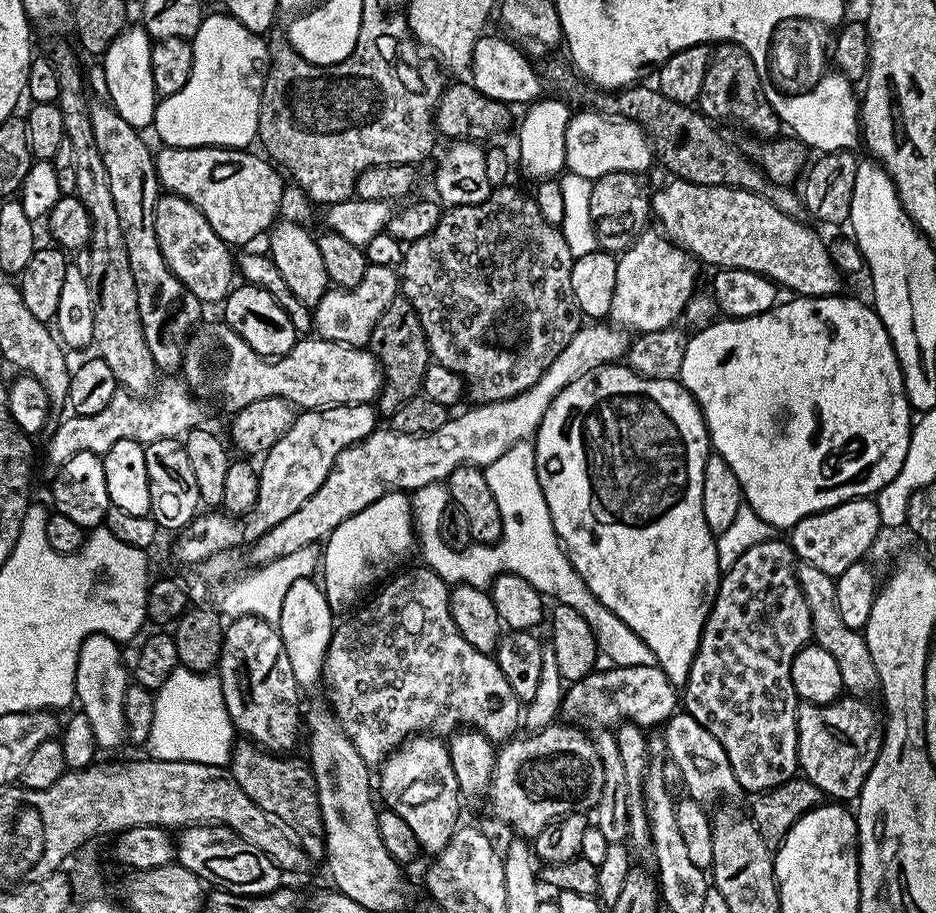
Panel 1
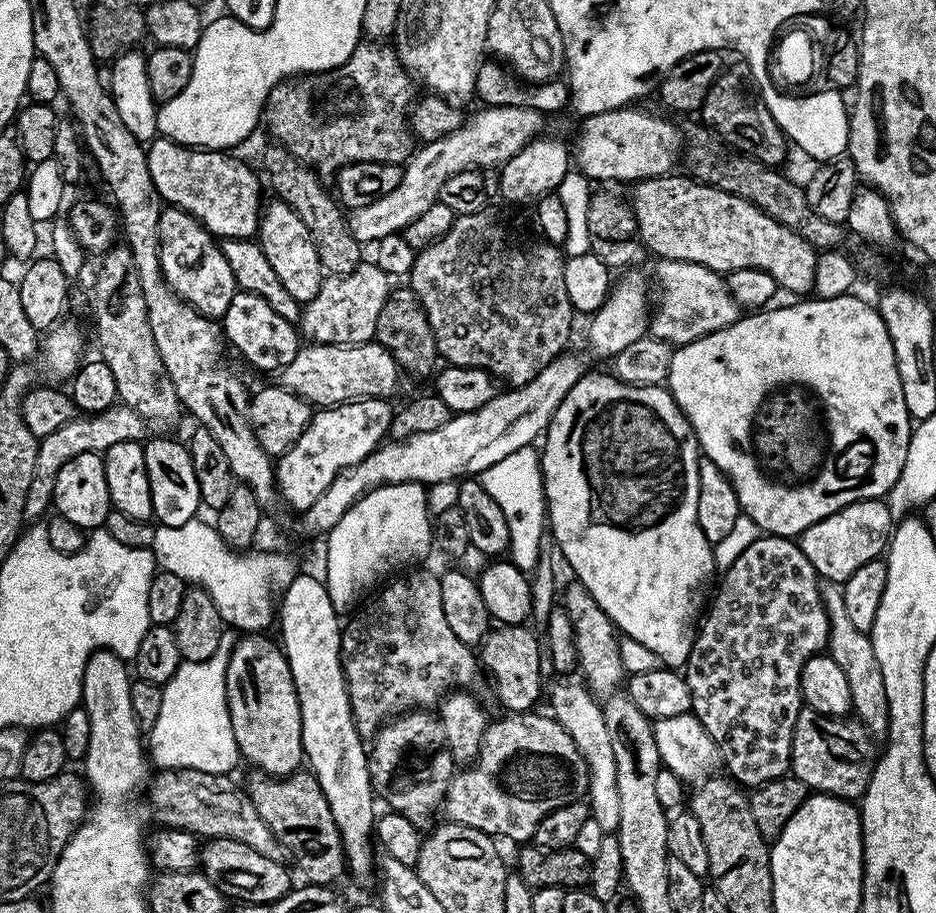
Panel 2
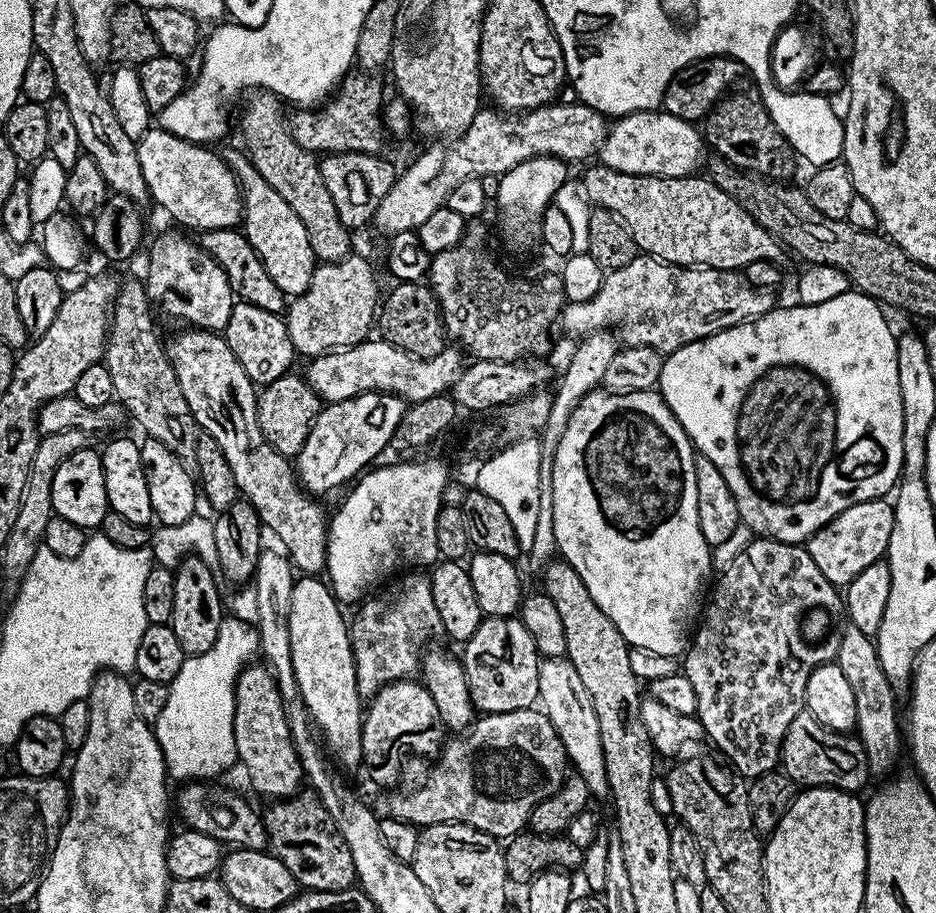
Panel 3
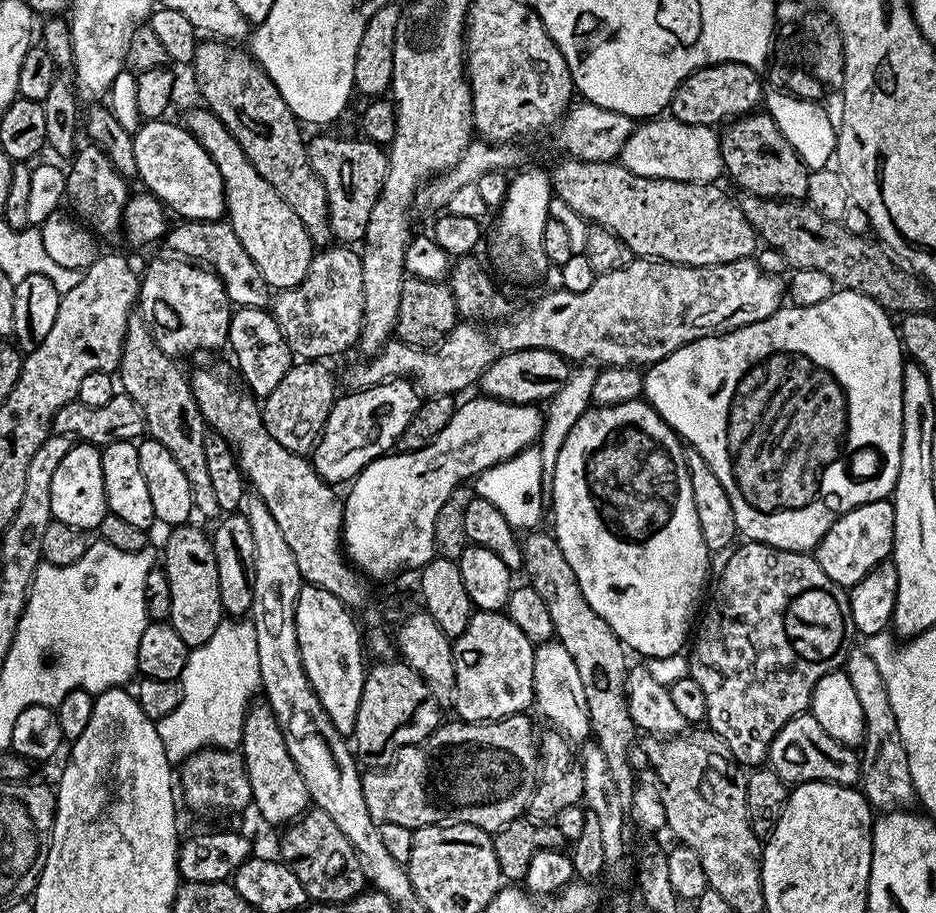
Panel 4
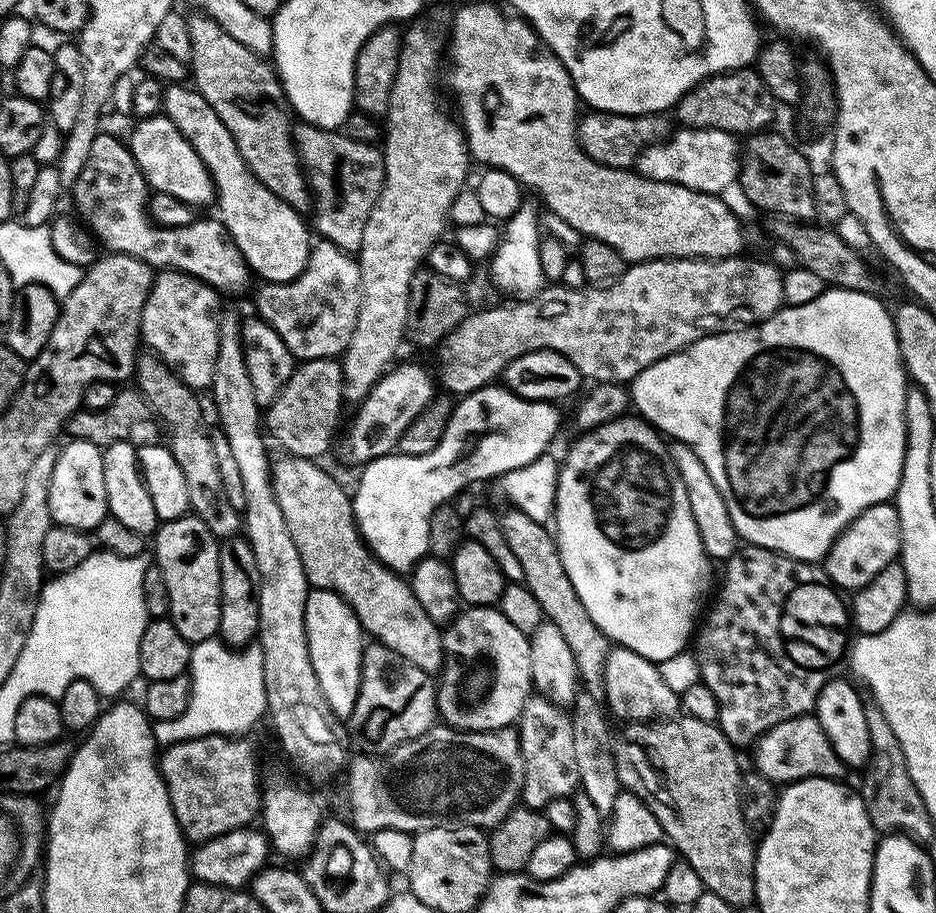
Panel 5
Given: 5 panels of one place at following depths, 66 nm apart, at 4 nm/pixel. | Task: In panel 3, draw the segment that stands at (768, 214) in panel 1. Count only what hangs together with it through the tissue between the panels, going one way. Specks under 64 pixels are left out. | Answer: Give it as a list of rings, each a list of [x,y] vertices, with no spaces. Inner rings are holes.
[[[595,167],[582,177],[585,194],[595,207],[610,210],[628,227],[641,253],[668,264],[725,270],[742,270],[750,262],[781,259],[780,241],[758,226],[710,178],[700,174],[639,176]]]

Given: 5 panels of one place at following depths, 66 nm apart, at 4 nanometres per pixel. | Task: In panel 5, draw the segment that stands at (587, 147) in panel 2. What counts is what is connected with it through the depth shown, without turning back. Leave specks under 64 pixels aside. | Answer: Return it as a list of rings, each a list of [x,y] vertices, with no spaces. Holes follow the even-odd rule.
[[[681,127],[673,131],[671,137],[662,144],[651,144],[647,150],[638,157],[635,163],[640,175],[657,180],[658,182],[670,182],[681,184],[690,190],[699,192],[711,192],[713,194],[724,194],[728,187],[737,183],[742,169],[742,156],[738,151],[738,140],[731,132],[722,130],[706,130],[705,128]]]

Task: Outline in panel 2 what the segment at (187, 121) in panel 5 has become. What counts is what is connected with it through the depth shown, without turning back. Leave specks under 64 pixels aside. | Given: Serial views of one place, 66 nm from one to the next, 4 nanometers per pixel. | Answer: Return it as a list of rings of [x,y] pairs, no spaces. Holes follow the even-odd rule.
[[[273,199],[273,204],[263,209],[260,218],[258,243],[266,254],[270,266],[274,266],[274,274],[278,274],[278,282],[286,286],[286,294],[294,298],[301,306],[309,304],[318,294],[326,275],[322,262],[318,258],[318,250],[312,241],[310,230],[306,230],[306,222],[298,218],[291,204],[283,200]]]

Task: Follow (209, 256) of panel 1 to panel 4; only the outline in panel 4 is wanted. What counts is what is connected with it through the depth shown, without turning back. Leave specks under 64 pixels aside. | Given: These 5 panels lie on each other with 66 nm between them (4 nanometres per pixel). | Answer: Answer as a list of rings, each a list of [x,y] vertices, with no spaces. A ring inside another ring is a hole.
[[[160,256],[157,260],[152,260],[145,266],[144,272],[142,268],[142,275],[140,276],[140,299],[138,301],[138,315],[140,319],[146,322],[146,326],[152,332],[154,342],[158,342],[158,346],[165,354],[173,358],[181,358],[180,356],[192,356],[195,352],[212,352],[215,348],[224,348],[228,343],[228,327],[232,321],[232,314],[234,311],[234,305],[228,301],[228,295],[226,290],[222,286],[222,282],[213,272],[208,271],[207,268],[191,263],[183,258],[171,258],[167,260],[166,257]]]

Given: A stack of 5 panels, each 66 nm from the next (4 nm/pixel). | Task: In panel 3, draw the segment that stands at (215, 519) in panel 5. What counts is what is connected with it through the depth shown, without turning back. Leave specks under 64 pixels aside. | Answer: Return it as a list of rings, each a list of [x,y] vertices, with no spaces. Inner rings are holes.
[[[124,280],[110,309],[108,347],[103,363],[108,365],[110,379],[114,382],[115,399],[119,400],[133,421],[140,423],[145,437],[162,442],[186,466],[190,473],[196,471],[196,438],[198,429],[190,406],[178,386],[174,366],[168,361],[165,345],[160,344],[156,324],[152,321],[154,305],[144,289],[144,280]]]

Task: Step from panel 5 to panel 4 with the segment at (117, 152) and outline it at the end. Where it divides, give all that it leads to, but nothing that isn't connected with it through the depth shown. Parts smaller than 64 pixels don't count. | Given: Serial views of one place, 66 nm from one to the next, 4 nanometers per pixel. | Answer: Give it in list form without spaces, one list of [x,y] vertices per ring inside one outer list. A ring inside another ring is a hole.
[[[85,143],[85,148],[72,156],[66,168],[64,178],[64,195],[69,209],[97,237],[112,236],[121,231],[124,222],[124,206],[128,202],[130,189],[129,181],[110,162],[110,158],[94,143]],[[70,165],[70,166],[69,166]],[[223,219],[193,220],[180,222],[167,233],[166,241],[173,248],[177,257],[191,263],[201,265],[213,272],[222,282],[228,295],[228,301],[236,308],[262,308],[271,305],[274,296],[267,282],[262,278],[258,266],[254,266],[254,258],[246,254],[246,246],[242,246],[238,234],[234,234],[231,224]]]

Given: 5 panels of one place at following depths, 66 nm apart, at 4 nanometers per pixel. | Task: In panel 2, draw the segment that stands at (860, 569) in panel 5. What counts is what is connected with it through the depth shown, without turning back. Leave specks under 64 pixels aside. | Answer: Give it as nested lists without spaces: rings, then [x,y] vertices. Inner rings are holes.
[[[883,499],[859,500],[814,522],[814,526],[800,533],[798,543],[802,554],[806,554],[814,566],[817,577],[828,582],[843,582],[858,566],[877,559],[885,551],[893,528],[894,517]]]

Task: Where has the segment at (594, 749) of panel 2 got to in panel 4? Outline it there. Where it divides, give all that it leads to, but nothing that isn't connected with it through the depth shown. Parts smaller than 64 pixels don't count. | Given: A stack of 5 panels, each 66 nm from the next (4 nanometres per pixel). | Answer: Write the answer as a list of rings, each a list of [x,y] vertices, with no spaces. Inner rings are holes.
[[[558,642],[539,645],[534,654],[534,704],[549,720],[555,731],[561,732],[565,740],[580,746],[592,736],[590,710],[586,706],[586,690],[582,690],[582,678],[574,658],[566,651],[566,646]]]

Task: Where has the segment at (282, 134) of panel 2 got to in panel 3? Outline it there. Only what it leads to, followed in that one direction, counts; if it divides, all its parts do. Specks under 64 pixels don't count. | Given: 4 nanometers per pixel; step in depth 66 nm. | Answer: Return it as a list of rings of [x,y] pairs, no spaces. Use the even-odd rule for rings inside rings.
[[[359,75],[345,76],[335,89],[334,95],[323,106],[315,110],[297,111],[300,113],[293,120],[291,117],[292,137],[296,139],[298,146],[317,154],[333,152],[376,154],[381,151],[380,147],[384,144],[384,138],[386,139],[384,121],[381,120],[381,111],[386,103],[384,88],[376,78]]]

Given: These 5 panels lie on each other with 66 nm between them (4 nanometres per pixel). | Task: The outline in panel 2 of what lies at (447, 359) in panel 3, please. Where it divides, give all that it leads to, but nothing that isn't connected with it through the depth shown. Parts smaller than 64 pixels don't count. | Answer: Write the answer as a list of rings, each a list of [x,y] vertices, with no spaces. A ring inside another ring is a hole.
[[[369,342],[366,344],[313,344],[302,346],[294,354],[294,362],[290,362],[279,373],[279,383],[307,400],[313,406],[331,406],[346,404],[353,400],[365,398],[392,398],[396,387],[400,384],[402,369],[388,349],[380,344]]]

